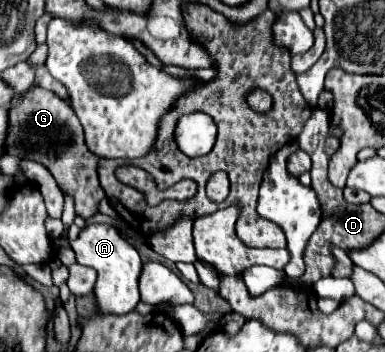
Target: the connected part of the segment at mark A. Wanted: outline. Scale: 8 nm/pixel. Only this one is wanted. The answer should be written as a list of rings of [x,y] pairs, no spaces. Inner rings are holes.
[[[87,225],[75,241],[71,241],[71,249],[75,247],[75,257],[79,265],[91,267],[97,271],[97,283],[93,289],[95,307],[99,317],[107,315],[127,315],[139,303],[139,273],[141,259],[139,253],[113,225]]]

